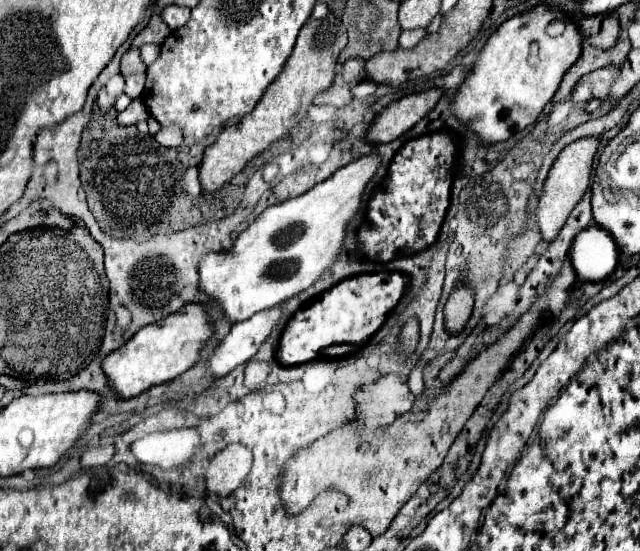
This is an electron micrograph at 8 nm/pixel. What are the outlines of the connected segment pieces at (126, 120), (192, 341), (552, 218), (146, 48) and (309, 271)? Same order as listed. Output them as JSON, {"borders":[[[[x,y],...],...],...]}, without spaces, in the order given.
{"borders":[[[[134,99],[126,111],[118,113],[118,123],[120,125],[132,125],[132,123],[138,123],[142,119],[148,119],[148,111],[144,107],[144,103],[140,99]]],[[[186,305],[184,309],[172,313],[172,317],[164,317],[152,325],[146,325],[144,329],[136,331],[136,335],[120,349],[104,357],[102,369],[110,389],[120,399],[132,399],[150,387],[176,379],[194,365],[202,345],[210,339],[210,335],[212,327],[202,305]]],[[[586,137],[586,139],[574,141],[568,147],[564,147],[564,151],[554,161],[554,165],[552,165],[552,169],[548,173],[548,179],[544,183],[544,191],[540,195],[538,207],[536,207],[536,221],[538,221],[540,235],[542,235],[544,241],[550,243],[550,241],[554,241],[558,237],[558,233],[560,233],[562,225],[566,223],[570,211],[578,205],[582,195],[586,193],[596,149],[598,149],[598,139],[596,137]]],[[[142,45],[140,47],[140,57],[142,57],[144,65],[150,65],[158,57],[158,53],[160,53],[158,45]]],[[[360,157],[308,193],[268,207],[238,235],[230,251],[200,257],[200,291],[220,305],[228,321],[236,323],[308,289],[338,257],[346,225],[358,211],[362,191],[376,169],[378,157]]]]}

